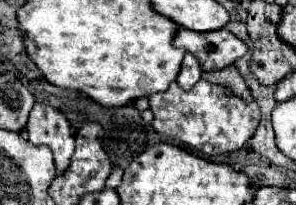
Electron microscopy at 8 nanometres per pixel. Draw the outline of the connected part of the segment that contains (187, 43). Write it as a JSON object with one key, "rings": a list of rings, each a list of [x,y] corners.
{"rings":[[[178,26],[174,34],[174,46],[194,54],[196,60],[200,62],[200,68],[206,72],[222,70],[248,52],[248,46],[226,28],[210,32],[194,32]]]}

